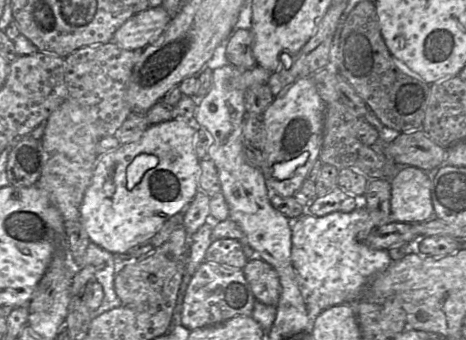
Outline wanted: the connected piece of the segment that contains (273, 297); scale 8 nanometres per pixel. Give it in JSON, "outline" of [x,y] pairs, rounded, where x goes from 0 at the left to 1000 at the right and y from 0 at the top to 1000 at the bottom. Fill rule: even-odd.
{"outline":[[[539,759],[521,800],[547,879],[571,897],[594,900],[603,835],[592,794],[558,759]]]}

